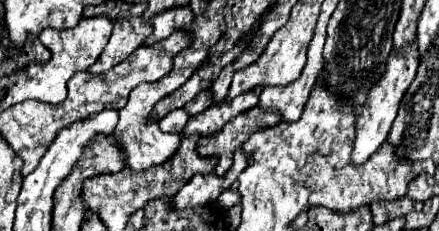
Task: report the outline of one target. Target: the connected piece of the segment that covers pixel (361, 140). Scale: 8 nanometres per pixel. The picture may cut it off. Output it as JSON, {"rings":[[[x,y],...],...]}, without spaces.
{"rings":[[[416,41],[408,43],[408,47],[404,47],[404,49],[398,49],[398,51],[394,49],[392,57],[388,57],[384,77],[380,77],[380,81],[376,81],[376,85],[368,91],[368,99],[364,101],[362,113],[356,121],[356,143],[354,143],[354,151],[352,151],[352,163],[356,163],[356,165],[364,163],[386,141],[390,125],[396,119],[398,105],[400,105],[408,85],[412,83],[412,79],[416,75],[418,61],[420,61],[420,55],[418,55],[418,49],[416,49]]]}

